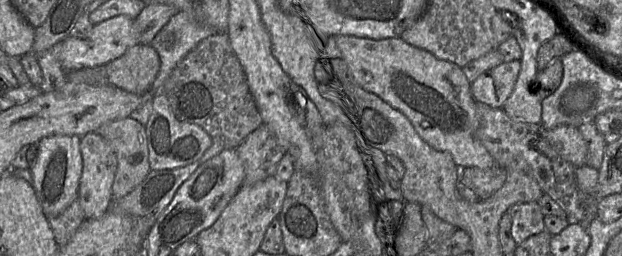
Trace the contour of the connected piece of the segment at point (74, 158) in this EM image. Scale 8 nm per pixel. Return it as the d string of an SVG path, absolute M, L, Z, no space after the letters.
M53 135L37 143L37 158L31 168L32 185L47 218L63 213L78 199L79 180L82 173L80 136Z

